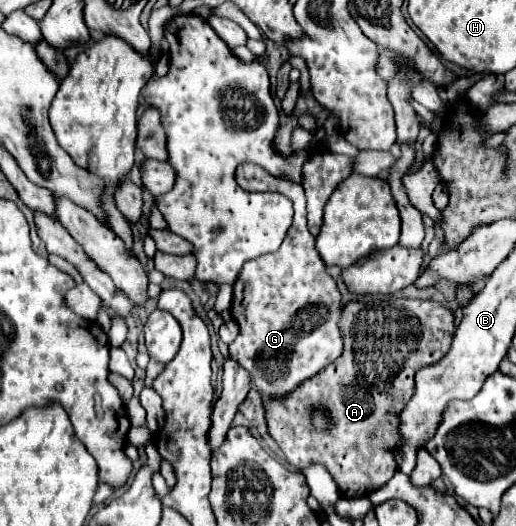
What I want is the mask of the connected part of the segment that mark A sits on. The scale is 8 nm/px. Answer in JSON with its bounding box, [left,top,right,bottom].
[265,296,455,498]

